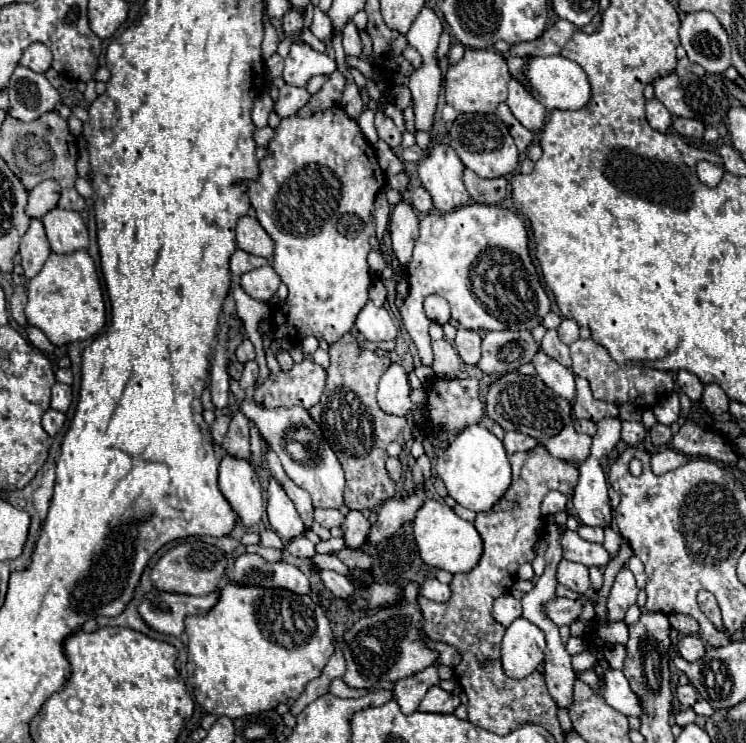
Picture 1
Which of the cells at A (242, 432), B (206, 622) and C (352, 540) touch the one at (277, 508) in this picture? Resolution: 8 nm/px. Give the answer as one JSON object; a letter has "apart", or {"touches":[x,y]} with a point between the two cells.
{"A":"apart","B":"apart","C":"apart"}

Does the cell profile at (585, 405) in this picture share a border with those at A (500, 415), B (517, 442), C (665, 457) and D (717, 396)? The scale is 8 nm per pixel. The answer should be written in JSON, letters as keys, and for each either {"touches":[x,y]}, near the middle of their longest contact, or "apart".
{"A":{"touches":[572,411]},"B":"apart","C":"apart","D":"apart"}

